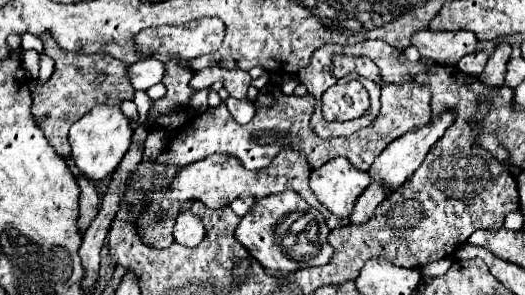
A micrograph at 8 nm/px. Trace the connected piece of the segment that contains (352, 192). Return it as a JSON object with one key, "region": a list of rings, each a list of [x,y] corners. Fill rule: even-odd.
{"region":[[[333,158],[325,166],[311,172],[311,190],[333,214],[347,218],[355,206],[355,198],[371,184],[367,172],[355,170],[347,158]]]}

